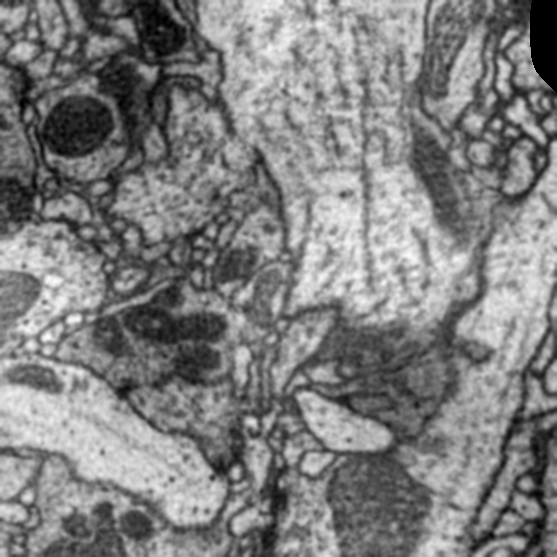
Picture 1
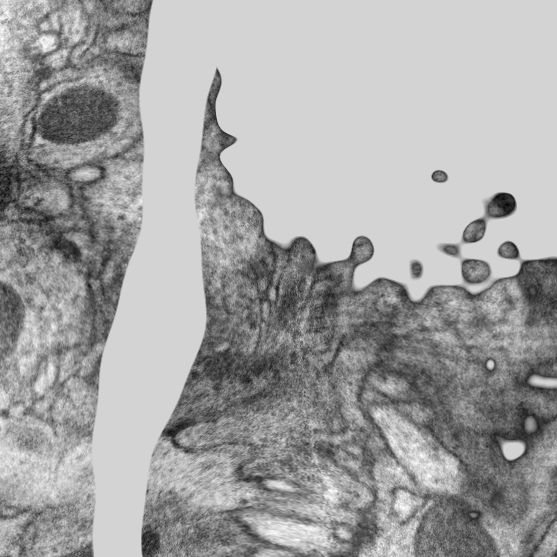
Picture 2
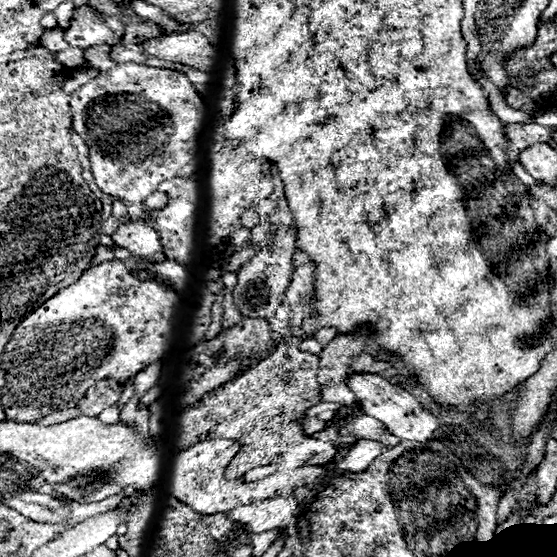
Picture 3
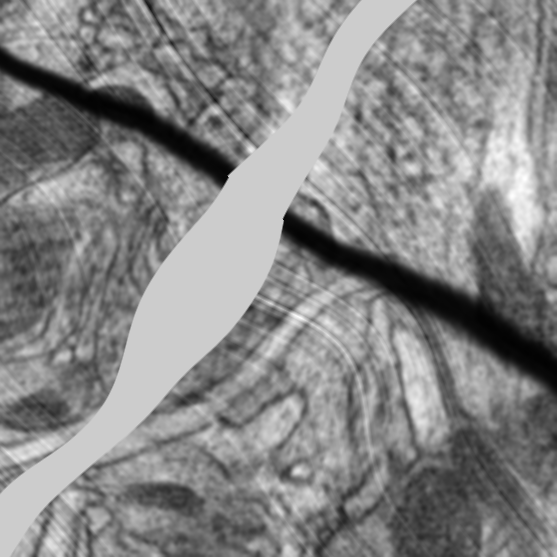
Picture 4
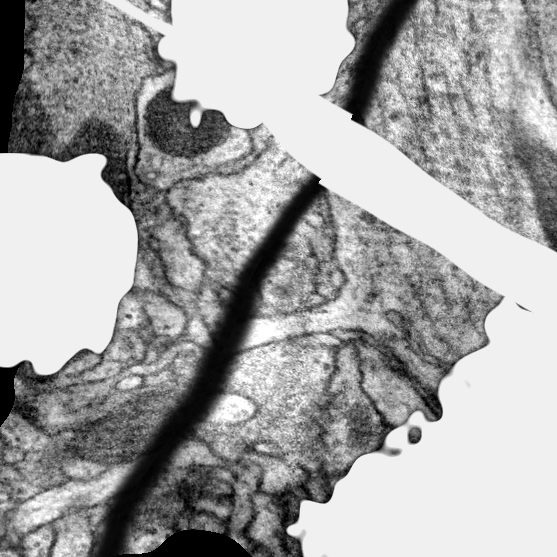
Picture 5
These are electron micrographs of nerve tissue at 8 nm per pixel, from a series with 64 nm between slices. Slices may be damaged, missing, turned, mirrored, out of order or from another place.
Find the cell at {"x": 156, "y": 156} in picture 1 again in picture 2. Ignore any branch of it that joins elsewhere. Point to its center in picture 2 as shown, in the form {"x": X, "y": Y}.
{"x": 211, "y": 140}

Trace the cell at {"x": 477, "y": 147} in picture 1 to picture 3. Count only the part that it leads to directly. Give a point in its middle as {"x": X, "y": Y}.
{"x": 541, "y": 160}

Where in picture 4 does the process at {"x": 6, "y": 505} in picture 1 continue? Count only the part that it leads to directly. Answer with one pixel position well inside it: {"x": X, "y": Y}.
{"x": 56, "y": 544}

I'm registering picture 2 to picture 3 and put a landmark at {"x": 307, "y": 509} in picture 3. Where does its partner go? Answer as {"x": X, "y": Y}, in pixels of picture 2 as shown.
{"x": 346, "y": 555}

